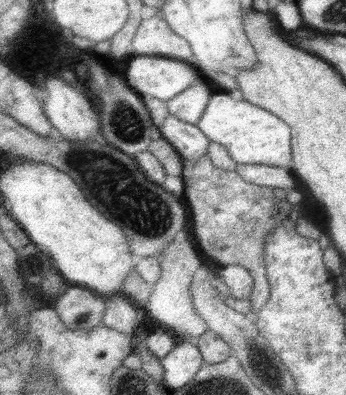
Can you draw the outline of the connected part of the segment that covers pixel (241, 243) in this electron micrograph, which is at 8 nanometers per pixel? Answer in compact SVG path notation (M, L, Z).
M208 155L194 161L194 165L184 163L184 193L192 213L192 233L198 241L200 255L226 265L244 267L252 279L252 299L250 299L250 313L248 319L256 321L258 311L266 305L270 297L270 285L264 273L262 249L266 235L284 219L290 217L288 191L280 187L258 187L244 181L236 171L224 171L212 165Z

